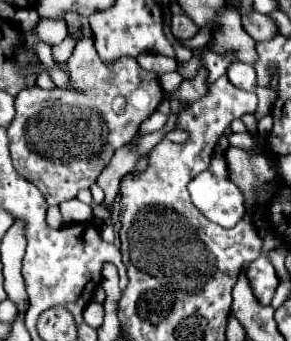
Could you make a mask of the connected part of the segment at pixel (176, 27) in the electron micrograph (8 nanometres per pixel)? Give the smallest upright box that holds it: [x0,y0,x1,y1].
[171,16,197,40]

